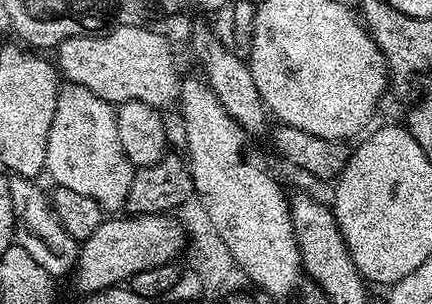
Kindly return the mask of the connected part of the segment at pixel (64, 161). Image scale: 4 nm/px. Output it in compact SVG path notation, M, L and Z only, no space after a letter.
M66 83L57 93L45 166L54 185L95 198L106 213L124 209L135 168L119 142L114 105L99 99L83 86Z

